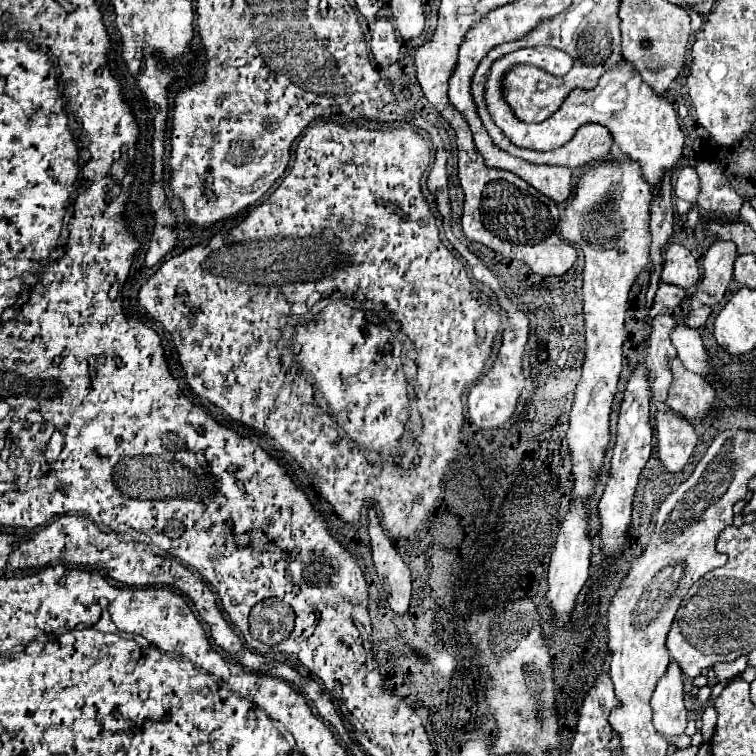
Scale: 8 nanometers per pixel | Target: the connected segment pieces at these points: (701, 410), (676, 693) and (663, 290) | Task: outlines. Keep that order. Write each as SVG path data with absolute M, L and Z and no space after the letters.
M672 358L668 366L674 376L668 396L666 396L668 408L670 410L674 408L674 412L686 418L706 416L706 412L714 404L716 390L710 384L706 384L702 376L692 374L686 368L682 368L682 362L678 358Z
M670 662L666 674L658 680L652 694L654 726L668 740L678 736L686 728L686 708L684 708L684 676L676 662Z
M660 282L658 292L654 296L654 302L652 302L652 308L650 308L648 314L650 316L656 316L662 310L674 310L682 302L684 296L686 296L686 290L682 290L678 286L672 286L672 284Z

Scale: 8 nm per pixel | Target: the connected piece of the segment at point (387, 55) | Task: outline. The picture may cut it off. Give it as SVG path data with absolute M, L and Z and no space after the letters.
M378 18L374 22L374 32L370 40L370 50L380 66L390 66L400 58L402 40L394 26L386 18Z

